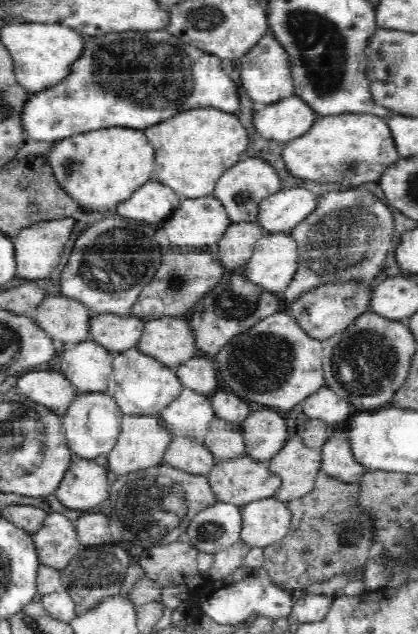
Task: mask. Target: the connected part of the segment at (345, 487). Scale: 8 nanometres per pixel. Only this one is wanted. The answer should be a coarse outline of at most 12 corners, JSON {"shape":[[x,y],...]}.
{"shape":[[320,472],[286,502],[289,533],[264,548],[295,593],[366,567],[372,523],[358,484]]}

